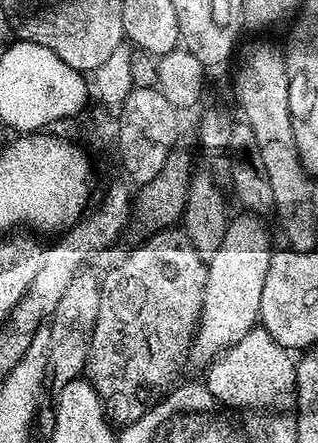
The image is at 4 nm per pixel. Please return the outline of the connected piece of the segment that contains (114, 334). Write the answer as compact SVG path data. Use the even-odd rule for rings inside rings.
M154 232L154 233L151 233L149 236L146 236L146 237L150 237L150 238L144 239L143 242L139 244L139 246L132 247L130 250L130 254L124 255L123 258L120 259L119 262L116 263L115 266L112 267L111 270L108 271L106 275L104 275L104 276L101 275L101 278L100 278L100 285L102 287L102 291L100 292L100 308L98 309L98 315L96 316L96 324L94 325L93 331L88 339L88 346L91 351L94 351L94 350L110 350L110 351L108 351L107 354L103 356L103 358L94 359L94 356L87 357L84 370L87 375L89 373L94 374L95 379L93 378L93 381L95 383L110 382L110 398L108 398L109 405L125 405L126 406L126 413L113 415L113 418L112 418L113 423L118 426L130 426L132 423L134 423L136 420L138 420L142 414L145 413L145 411L146 411L145 404L143 405L142 403L139 402L138 399L136 399L134 397L136 397L137 394L140 393L141 390L145 388L145 386L162 386L162 385L164 385L165 382L168 381L169 378L172 377L173 374L177 372L178 365L181 364L182 357L185 356L186 350L187 350L187 354L188 354L188 349L191 347L192 337L193 337L193 334L196 329L196 311L199 309L200 297L201 297L200 262L199 262L199 266L198 266L198 258L197 258L197 256L199 256L199 255L197 253L194 253L191 249L188 249L185 246L183 239L181 237L179 237L179 235L177 233L176 233L176 235L166 234L166 233L170 233L170 232Z

